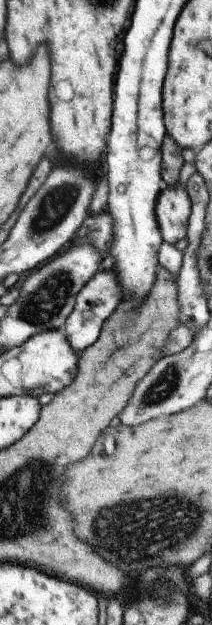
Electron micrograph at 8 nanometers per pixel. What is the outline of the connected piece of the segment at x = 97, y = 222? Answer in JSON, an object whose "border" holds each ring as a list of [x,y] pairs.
{"border":[[[104,208],[97,215],[86,215],[67,246],[73,247],[73,245],[81,245],[87,241],[95,247],[95,251],[101,253],[103,258],[107,255],[106,253],[109,253],[111,237],[113,237],[113,225],[111,225],[111,217],[107,209]]]}

